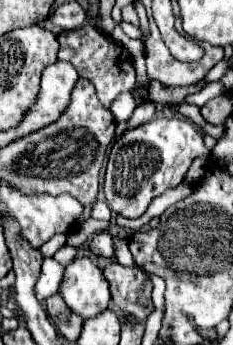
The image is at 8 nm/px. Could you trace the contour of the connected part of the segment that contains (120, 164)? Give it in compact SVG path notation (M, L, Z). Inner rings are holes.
M155 118L135 130L127 130L113 142L105 174L105 198L113 212L125 218L139 218L149 202L169 188L183 182L195 158L209 158L211 150L203 144L201 132L189 122Z

